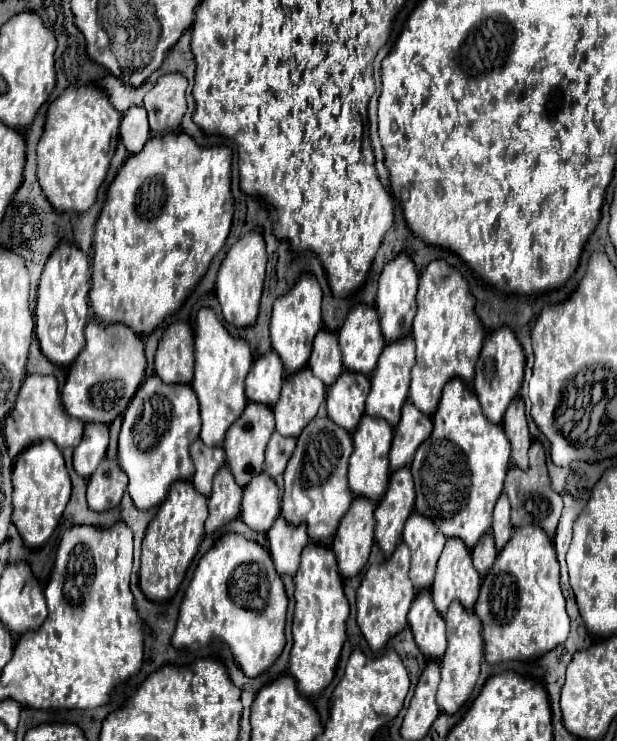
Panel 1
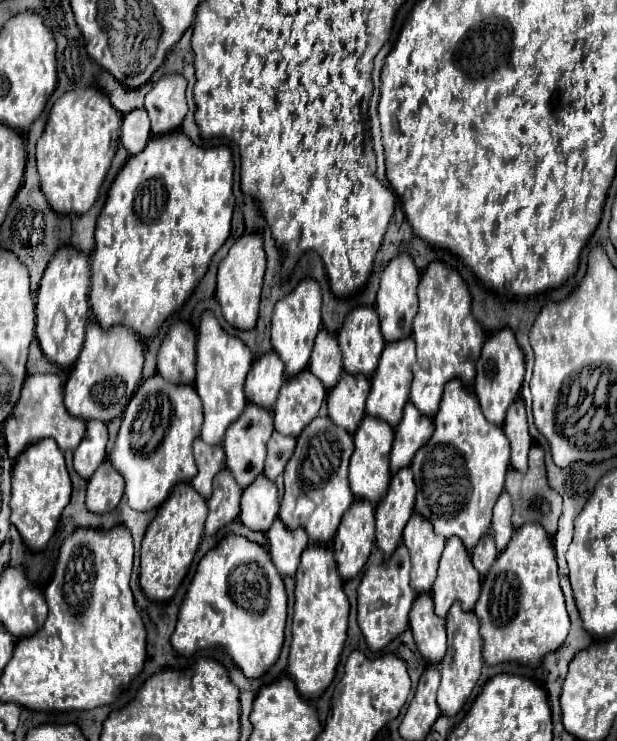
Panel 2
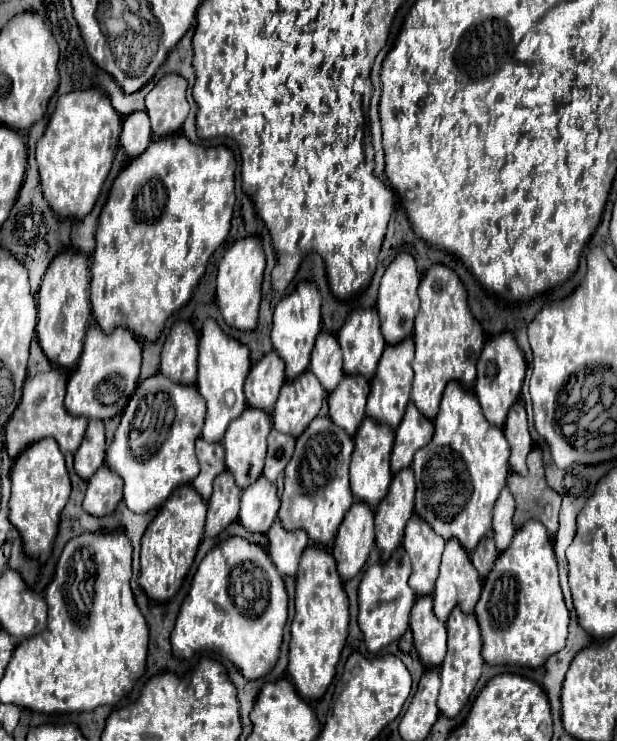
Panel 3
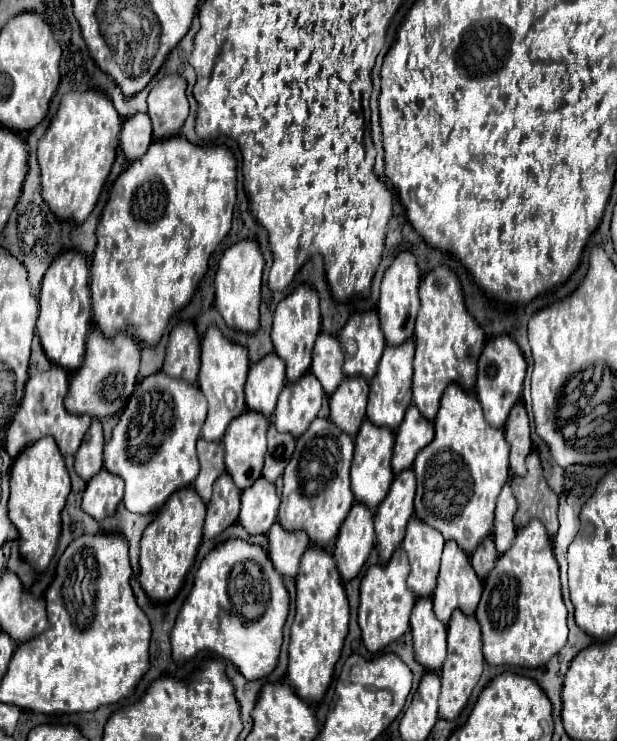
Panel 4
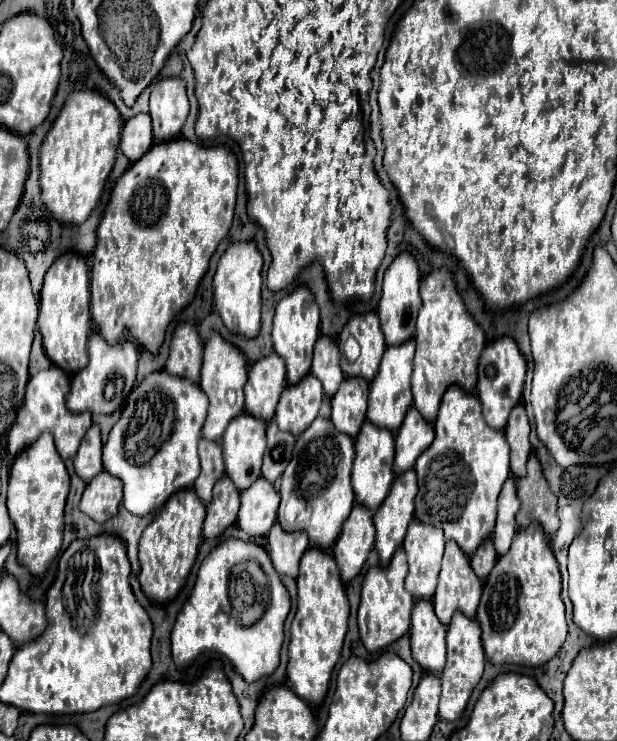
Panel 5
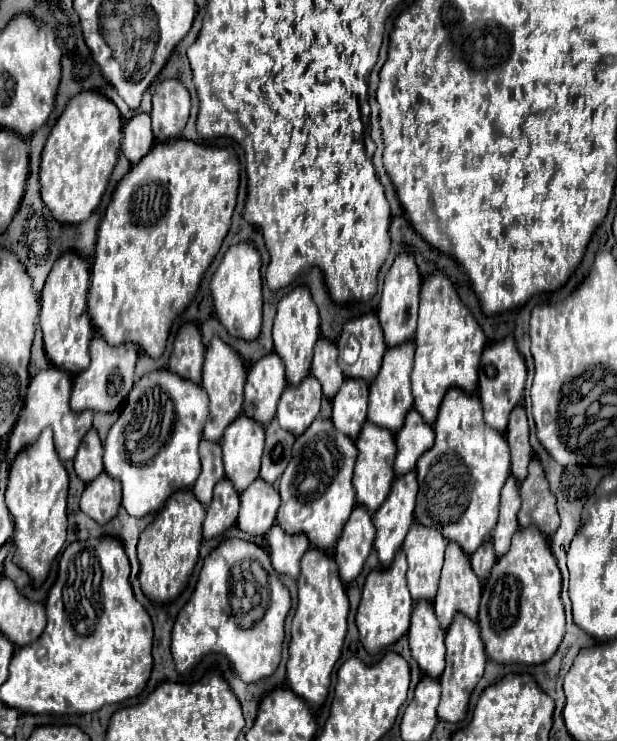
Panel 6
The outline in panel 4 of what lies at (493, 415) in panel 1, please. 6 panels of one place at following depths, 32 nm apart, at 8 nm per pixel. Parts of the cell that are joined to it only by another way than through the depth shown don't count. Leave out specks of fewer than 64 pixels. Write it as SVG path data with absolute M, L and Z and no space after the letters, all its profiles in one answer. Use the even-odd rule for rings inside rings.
M498 336L494 340L490 340L484 350L482 356L478 360L478 382L476 382L476 394L478 400L484 408L484 416L486 422L494 428L504 428L506 418L512 410L512 406L518 402L520 394L522 394L522 384L524 384L524 376L526 376L526 360L518 348L518 344L510 338L510 336Z

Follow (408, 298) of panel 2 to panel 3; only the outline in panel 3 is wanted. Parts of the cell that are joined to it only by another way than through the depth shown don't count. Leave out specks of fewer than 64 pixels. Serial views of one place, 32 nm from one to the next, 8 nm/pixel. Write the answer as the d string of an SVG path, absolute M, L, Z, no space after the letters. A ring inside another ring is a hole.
M400 252L382 276L376 310L378 310L378 316L382 320L382 334L386 336L388 344L398 344L398 340L406 340L406 336L412 336L414 318L416 318L418 306L420 306L420 300L416 294L418 282L420 282L420 274L418 274L418 268L416 268L412 254L408 254L408 252Z

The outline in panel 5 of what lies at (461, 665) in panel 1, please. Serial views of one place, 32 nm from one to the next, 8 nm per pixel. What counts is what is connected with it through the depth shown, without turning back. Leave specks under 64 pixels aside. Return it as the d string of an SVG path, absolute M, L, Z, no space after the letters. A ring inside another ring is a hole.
M456 612L452 616L452 622L448 626L448 634L446 634L446 648L448 648L448 656L446 656L446 668L440 674L442 680L442 696L440 696L440 708L438 708L438 716L444 720L458 720L462 718L462 712L466 710L468 698L474 690L474 686L480 682L482 672L484 672L484 648L482 648L482 640L480 640L480 626L476 620L466 618L462 612Z

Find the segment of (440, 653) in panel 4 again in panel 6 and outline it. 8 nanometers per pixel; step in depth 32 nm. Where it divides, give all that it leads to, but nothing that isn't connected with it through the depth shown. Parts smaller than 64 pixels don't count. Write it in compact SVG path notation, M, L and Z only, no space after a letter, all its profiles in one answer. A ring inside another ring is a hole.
M426 600L412 610L408 644L422 674L438 678L444 668L444 630L436 620L432 604Z

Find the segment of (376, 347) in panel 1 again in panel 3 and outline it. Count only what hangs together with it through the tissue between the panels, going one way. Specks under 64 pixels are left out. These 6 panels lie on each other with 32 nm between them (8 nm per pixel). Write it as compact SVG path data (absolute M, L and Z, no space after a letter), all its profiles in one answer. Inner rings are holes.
M354 310L344 322L344 326L338 334L338 342L344 352L344 372L362 374L362 376L366 376L366 380L370 380L374 376L378 360L386 348L386 340L380 332L380 320L378 320L376 310Z

